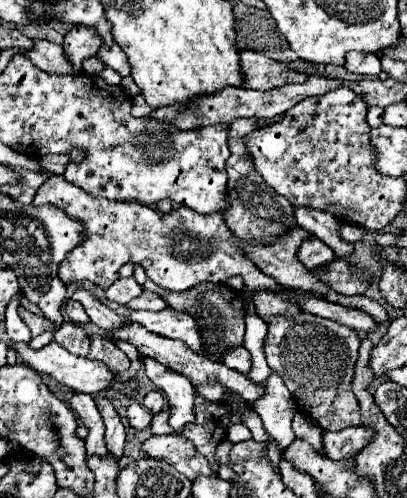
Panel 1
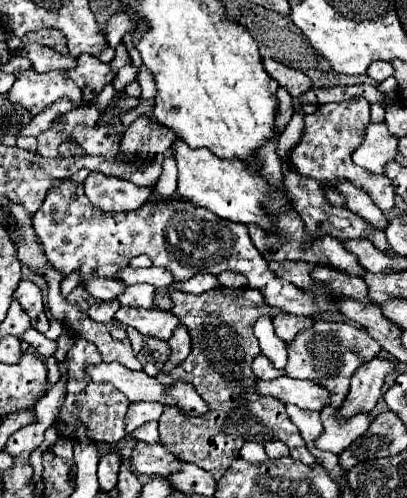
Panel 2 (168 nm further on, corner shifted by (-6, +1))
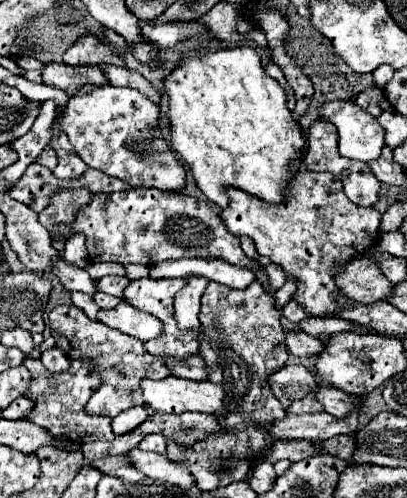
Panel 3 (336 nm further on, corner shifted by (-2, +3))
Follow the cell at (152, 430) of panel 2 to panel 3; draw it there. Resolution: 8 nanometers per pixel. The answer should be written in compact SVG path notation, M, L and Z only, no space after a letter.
M148 435L138 445L142 451L154 451L160 455L166 455L166 439L162 435Z

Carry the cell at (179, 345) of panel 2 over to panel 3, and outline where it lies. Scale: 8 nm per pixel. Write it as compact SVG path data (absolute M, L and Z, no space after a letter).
M198 275L186 277L186 285L178 291L174 301L174 309L176 309L174 317L178 321L178 327L194 329L200 325L198 311L200 311L200 297L202 291L206 289L206 283L210 283L206 277L198 277Z

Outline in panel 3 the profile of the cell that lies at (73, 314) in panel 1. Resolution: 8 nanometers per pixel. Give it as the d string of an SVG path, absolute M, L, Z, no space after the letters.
M96 293L96 295L94 295L94 303L96 303L100 309L114 309L118 303L122 303L122 299L120 299L120 297L106 295L106 293Z

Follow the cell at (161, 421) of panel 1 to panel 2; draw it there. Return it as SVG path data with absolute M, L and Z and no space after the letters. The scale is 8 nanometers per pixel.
M214 287L206 293L200 293L200 295L192 295L192 293L184 293L184 291L178 291L178 289L172 289L168 293L168 297L172 299L172 313L186 325L188 333L190 333L190 339L192 339L192 351L188 355L188 359L184 363L180 363L178 367L174 367L168 375L156 375L158 381L162 381L166 387L174 385L176 381L186 381L186 383L192 383L194 389L198 391L198 395L206 401L206 405L210 407L208 413L204 415L198 415L198 417L190 417L190 415L184 415L182 409L170 405L170 407L164 407L164 413L162 417L158 419L160 423L160 441L166 443L166 447L170 449L170 453L178 455L178 457L184 457L184 461L188 463L194 463L202 469L206 469L208 473L212 473L212 477L218 481L226 469L230 467L230 463L240 457L240 447L242 443L246 441L256 441L256 443L264 443L268 439L280 439L282 443L288 445L290 449L290 455L308 465L308 467L314 467L314 457L310 457L300 433L298 433L298 427L288 419L288 413L286 413L286 407L282 405L282 401L276 401L272 397L258 397L252 389L252 381L256 379L252 375L252 369L250 369L250 361L260 353L260 347L258 347L258 339L254 337L252 333L252 325L254 321L260 317L260 315L270 315L270 317L276 317L278 313L282 313L280 309L270 309L264 301L262 301L262 295L256 291L256 289L250 289L250 287L240 287L240 289L228 289L228 287Z

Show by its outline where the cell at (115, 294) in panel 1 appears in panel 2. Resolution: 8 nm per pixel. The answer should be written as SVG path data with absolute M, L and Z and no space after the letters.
M94 279L86 281L86 289L90 295L102 299L102 301L114 301L120 293L126 291L126 283L120 279Z

